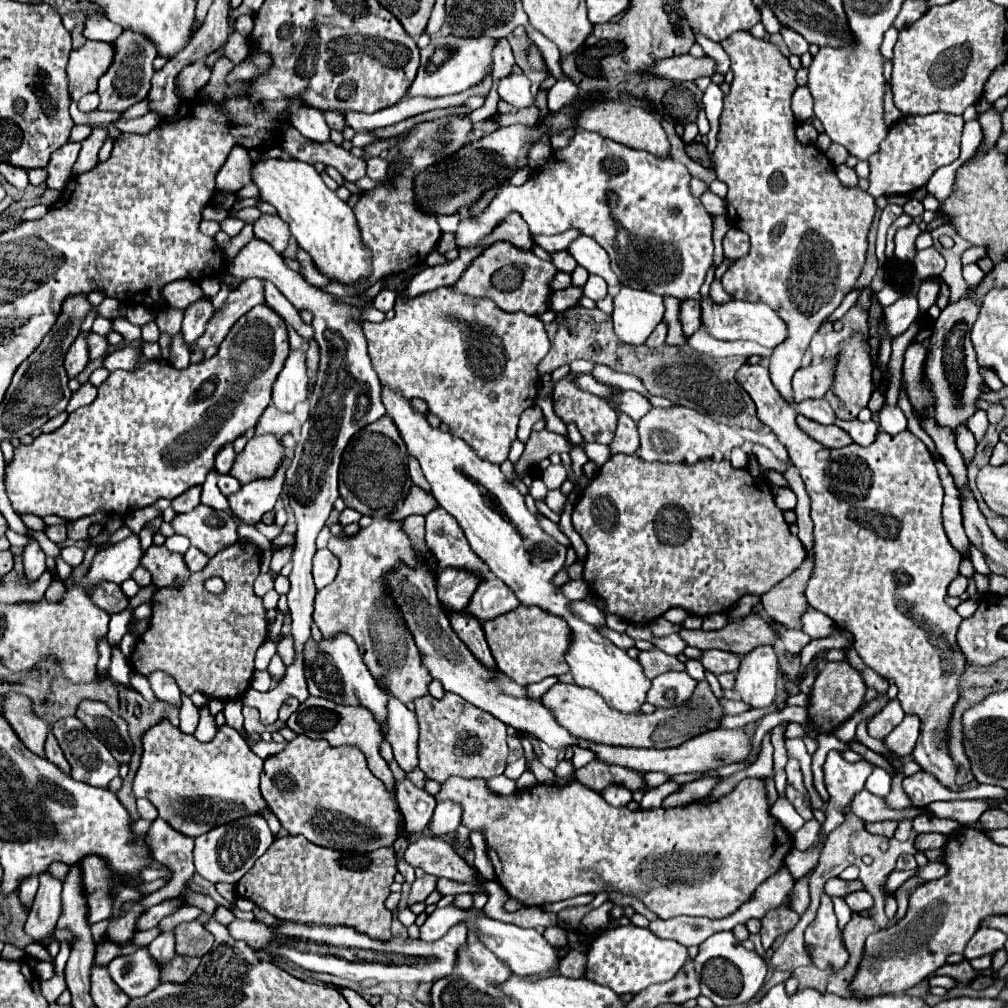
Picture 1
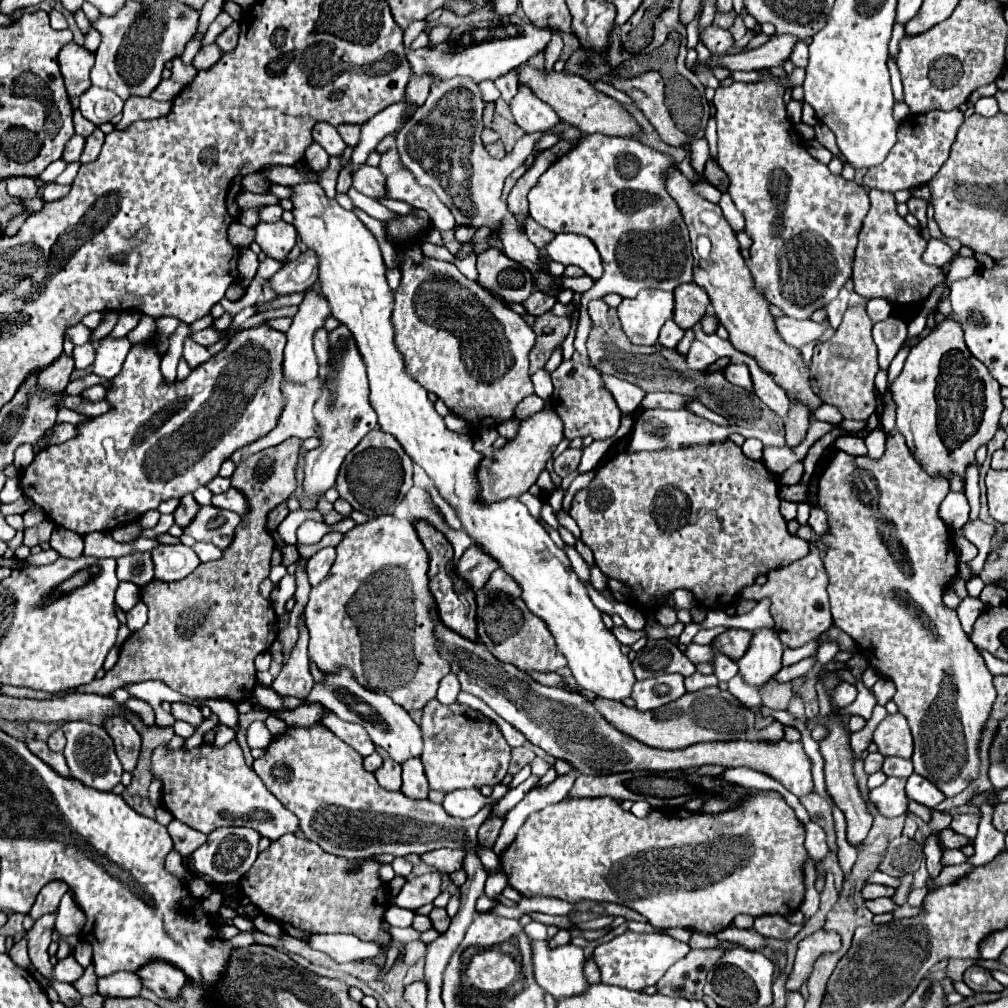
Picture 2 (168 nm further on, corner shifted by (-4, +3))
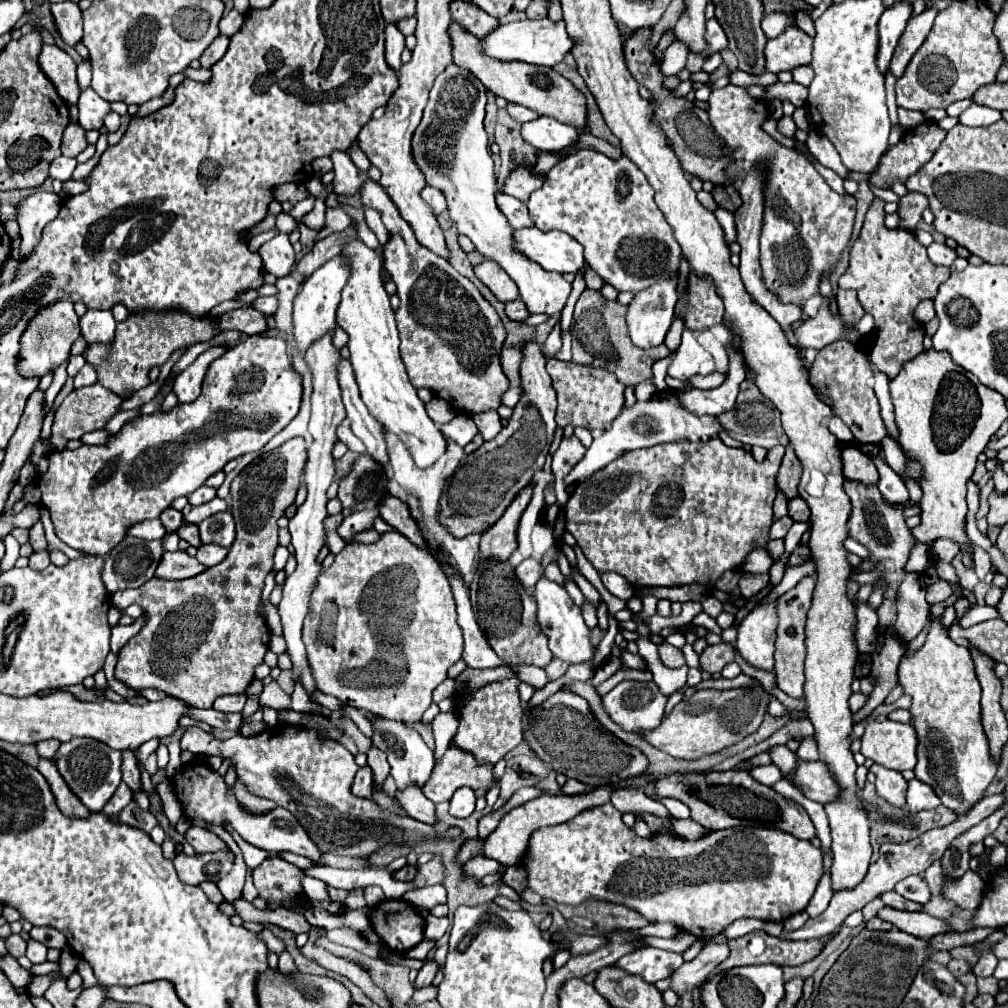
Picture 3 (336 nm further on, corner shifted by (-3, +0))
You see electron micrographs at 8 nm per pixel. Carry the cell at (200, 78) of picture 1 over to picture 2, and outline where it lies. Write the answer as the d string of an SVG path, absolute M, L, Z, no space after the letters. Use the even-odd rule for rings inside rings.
M211 43L211 45L205 45L205 47L201 47L199 49L199 53L195 55L195 59L193 59L193 67L197 69L197 71L201 71L201 69L209 69L209 67L213 67L219 59L221 59L221 49L215 45L215 43Z

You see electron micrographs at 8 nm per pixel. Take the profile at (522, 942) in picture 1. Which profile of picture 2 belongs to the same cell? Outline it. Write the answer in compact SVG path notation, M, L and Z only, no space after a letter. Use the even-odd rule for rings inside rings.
M533 941L533 969L537 983L553 995L553 999L581 995L589 989L583 973L585 955L581 947L567 943L549 949L547 941Z

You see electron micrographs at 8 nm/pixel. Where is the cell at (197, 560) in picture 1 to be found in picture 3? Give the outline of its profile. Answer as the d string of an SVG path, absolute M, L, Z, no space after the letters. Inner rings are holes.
M202 544L202 546L198 548L196 558L198 558L198 562L202 562L204 566L216 566L216 564L220 564L220 562L226 558L226 554L228 554L228 550L222 548L222 546Z

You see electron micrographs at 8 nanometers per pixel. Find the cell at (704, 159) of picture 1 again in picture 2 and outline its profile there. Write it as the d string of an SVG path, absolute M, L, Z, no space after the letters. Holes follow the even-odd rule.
M707 161L703 175L705 175L705 179L707 179L713 187L717 187L721 193L725 193L725 191L729 189L729 179L727 179L727 175L723 173L723 169L721 169L715 161Z

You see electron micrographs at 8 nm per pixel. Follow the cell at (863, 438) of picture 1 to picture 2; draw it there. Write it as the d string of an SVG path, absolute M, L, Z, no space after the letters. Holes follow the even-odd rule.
M873 429L867 437L865 437L865 445L869 449L869 457L871 459L881 459L881 455L885 453L885 435L881 429Z

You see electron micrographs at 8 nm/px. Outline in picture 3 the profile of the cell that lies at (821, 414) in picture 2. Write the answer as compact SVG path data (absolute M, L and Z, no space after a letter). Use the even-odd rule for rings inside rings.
M830 416L830 420L828 420L828 428L830 428L830 432L832 432L840 442L844 442L844 444L854 442L854 436L850 434L850 428L848 428L838 416Z

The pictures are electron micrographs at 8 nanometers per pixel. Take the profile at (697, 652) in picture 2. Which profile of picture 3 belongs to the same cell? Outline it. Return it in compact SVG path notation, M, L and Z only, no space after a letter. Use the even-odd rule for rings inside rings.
M664 642L664 644L658 646L658 654L660 654L662 664L666 664L668 668L680 668L680 666L686 666L686 658L684 658L682 648L676 648L676 646Z

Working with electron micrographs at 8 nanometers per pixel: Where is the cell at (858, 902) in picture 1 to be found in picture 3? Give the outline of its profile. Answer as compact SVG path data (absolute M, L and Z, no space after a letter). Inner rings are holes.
M884 906L878 916L882 920L892 922L898 930L904 930L908 934L920 936L920 938L932 938L940 932L948 932L946 922L940 918L934 918L930 914L924 912L906 912L906 910L890 910L888 906Z

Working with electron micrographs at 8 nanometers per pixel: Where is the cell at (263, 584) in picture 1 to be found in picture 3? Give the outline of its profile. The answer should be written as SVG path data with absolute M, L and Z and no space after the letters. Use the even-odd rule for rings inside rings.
M269 600L265 602L265 608L267 611L266 622L270 628L271 634L281 636L283 634L283 628L277 608L272 605Z

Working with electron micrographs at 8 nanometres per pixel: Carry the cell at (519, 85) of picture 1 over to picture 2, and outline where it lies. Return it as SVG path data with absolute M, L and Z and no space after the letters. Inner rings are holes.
M519 87L517 95L511 101L511 113L515 117L515 123L525 133L545 133L561 121L559 115L551 107L547 107L547 103L535 99L535 95L527 91L527 87Z

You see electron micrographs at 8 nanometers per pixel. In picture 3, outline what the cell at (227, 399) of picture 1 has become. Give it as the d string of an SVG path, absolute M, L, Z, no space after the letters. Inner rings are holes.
M250 336L246 342L228 348L224 356L210 364L202 382L202 392L194 402L176 404L168 412L158 410L154 414L140 414L128 420L116 436L108 438L106 444L50 452L48 470L38 474L36 486L40 488L42 504L50 512L56 536L86 554L108 554L124 538L128 526L158 518L172 500L190 496L230 460L264 448L270 438L274 438L274 434L278 434L298 414L300 398L302 382L292 370L292 358L284 338Z

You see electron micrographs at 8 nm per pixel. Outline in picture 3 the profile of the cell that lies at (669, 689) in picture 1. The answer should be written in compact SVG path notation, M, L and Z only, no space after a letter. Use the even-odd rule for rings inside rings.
M620 682L602 696L606 712L630 732L652 730L660 724L668 696L660 692L656 682Z

